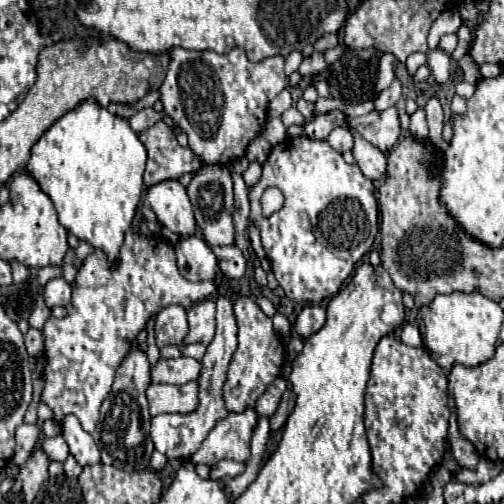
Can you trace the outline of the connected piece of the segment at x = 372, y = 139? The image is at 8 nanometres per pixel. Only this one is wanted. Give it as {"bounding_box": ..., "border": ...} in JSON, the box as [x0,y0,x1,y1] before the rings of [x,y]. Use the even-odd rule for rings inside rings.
{"bounding_box":[344,108,400,154],"border":[[[388,108],[384,112],[370,112],[358,118],[344,118],[344,122],[372,146],[380,148],[384,154],[388,154],[400,138],[400,122],[396,108]]]}

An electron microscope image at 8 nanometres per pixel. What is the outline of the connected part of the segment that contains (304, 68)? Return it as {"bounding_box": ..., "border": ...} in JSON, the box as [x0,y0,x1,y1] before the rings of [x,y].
{"bounding_box":[298,52,326,78],"border":[[[314,52],[310,58],[304,58],[300,68],[298,68],[300,76],[304,76],[304,78],[320,74],[322,70],[326,70],[326,62],[324,62],[324,56],[320,52]]]}

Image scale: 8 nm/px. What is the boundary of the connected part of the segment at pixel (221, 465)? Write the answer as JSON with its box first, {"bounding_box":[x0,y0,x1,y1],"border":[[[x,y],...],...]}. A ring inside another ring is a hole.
{"bounding_box":[210,460,246,484],"border":[[[222,460],[210,467],[210,478],[221,479],[228,484],[236,476],[244,473],[246,464],[242,464],[233,460]]]}

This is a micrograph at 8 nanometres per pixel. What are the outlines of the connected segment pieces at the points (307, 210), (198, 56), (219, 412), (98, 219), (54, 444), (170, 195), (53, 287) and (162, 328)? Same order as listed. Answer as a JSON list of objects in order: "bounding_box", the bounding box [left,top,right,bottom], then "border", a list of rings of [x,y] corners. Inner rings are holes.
[{"bounding_box":[250,136,378,304],"border":[[[308,136],[286,138],[272,148],[266,162],[262,164],[262,178],[250,190],[250,220],[260,228],[262,246],[272,264],[272,272],[286,296],[294,302],[318,304],[324,298],[332,298],[352,274],[354,266],[372,248],[378,234],[378,204],[372,182],[360,172],[356,164],[346,164],[342,154],[332,150],[326,140],[312,140]],[[268,186],[276,186],[284,194],[284,206],[270,218],[262,216],[262,192]]]},{"bounding_box":[160,48,288,164],"border":[[[174,48],[170,52],[170,64],[166,70],[166,78],[160,86],[164,112],[174,118],[180,128],[188,134],[188,144],[202,158],[204,164],[228,164],[246,154],[248,144],[260,134],[262,124],[266,120],[266,110],[270,100],[288,86],[284,74],[284,56],[272,56],[262,62],[252,64],[244,50],[232,48],[228,54],[220,56],[216,52],[194,52],[186,48]]]},{"bounding_box":[150,270,236,460],"border":[[[218,270],[216,278],[214,278],[214,286],[218,292],[218,298],[216,298],[216,336],[208,344],[206,356],[202,358],[204,368],[202,368],[202,374],[198,378],[200,406],[198,406],[198,410],[194,410],[190,414],[160,414],[160,416],[152,418],[150,436],[154,440],[156,450],[160,454],[164,454],[168,460],[188,460],[200,448],[202,440],[214,428],[218,418],[222,420],[228,414],[228,410],[224,408],[224,400],[222,400],[222,386],[226,380],[226,368],[230,364],[230,358],[236,352],[236,318],[234,318],[234,310],[232,310],[232,296],[230,296],[230,288],[228,288],[228,278],[224,276],[224,272]]]},{"bounding_box":[26,100,146,262],"border":[[[86,100],[62,116],[32,146],[26,174],[50,196],[58,212],[58,222],[68,232],[92,248],[102,250],[114,262],[142,202],[144,166],[146,148],[136,132],[130,130],[128,120],[116,118],[94,100]]]},{"bounding_box":[40,434,68,462],"border":[[[60,434],[54,436],[54,438],[44,438],[40,448],[44,450],[44,454],[48,454],[48,460],[64,462],[66,456],[68,456],[68,444],[66,444],[66,440]]]},{"bounding_box":[146,180,196,236],"border":[[[176,180],[160,182],[146,190],[146,204],[158,216],[158,222],[170,228],[178,236],[192,236],[196,232],[196,220],[192,214],[190,198]]]},{"bounding_box":[44,278,72,306],"border":[[[54,278],[46,284],[44,288],[44,298],[46,298],[46,306],[68,306],[70,298],[72,298],[72,286],[64,280],[64,278]]]},{"bounding_box":[156,306,188,346],"border":[[[166,306],[158,316],[156,316],[156,346],[184,346],[184,338],[188,334],[188,320],[186,320],[186,310],[182,306]]]}]

